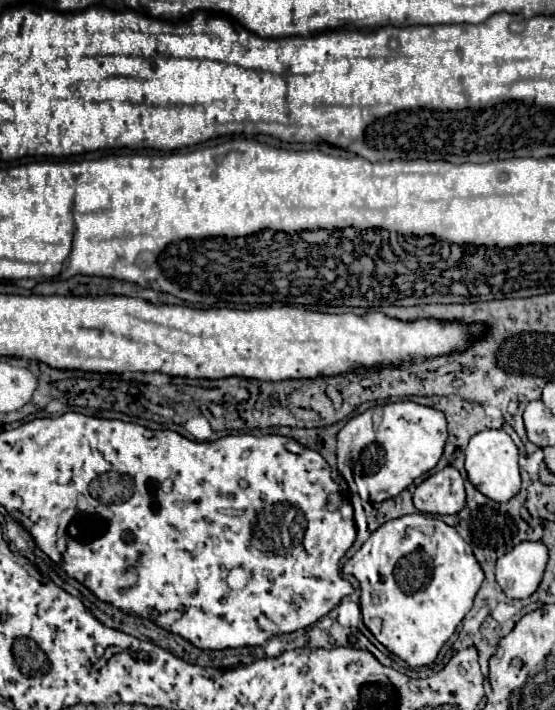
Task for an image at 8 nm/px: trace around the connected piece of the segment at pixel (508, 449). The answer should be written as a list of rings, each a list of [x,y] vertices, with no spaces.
[[[483,430],[475,434],[469,440],[469,446],[465,450],[465,470],[469,482],[487,498],[495,502],[507,502],[511,500],[519,488],[521,488],[521,478],[519,478],[519,452],[515,442],[505,430]]]

